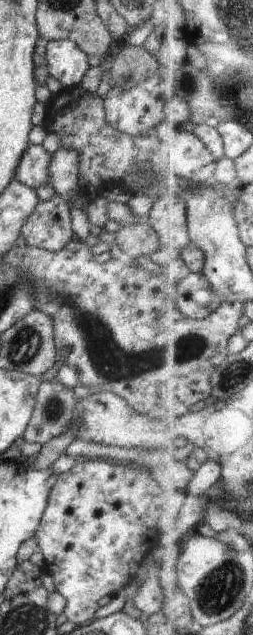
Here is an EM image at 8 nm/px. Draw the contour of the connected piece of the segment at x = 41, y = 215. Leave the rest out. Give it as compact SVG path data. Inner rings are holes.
M57 193L47 201L39 200L20 234L30 246L52 252L63 249L75 239L69 203Z

